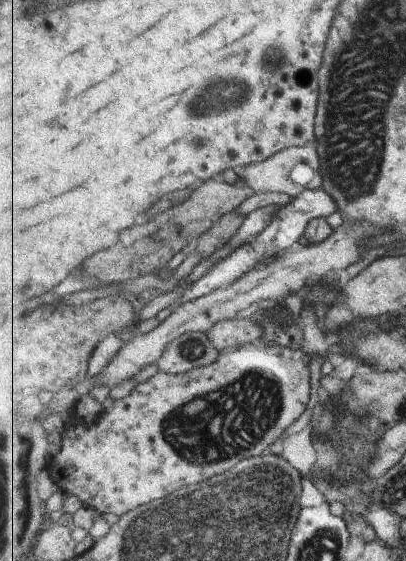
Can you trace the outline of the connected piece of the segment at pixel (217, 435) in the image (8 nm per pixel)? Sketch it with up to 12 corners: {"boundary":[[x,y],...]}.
{"boundary":[[301,348],[160,370],[69,418],[49,486],[120,517],[268,452]]}

